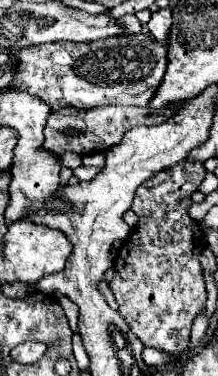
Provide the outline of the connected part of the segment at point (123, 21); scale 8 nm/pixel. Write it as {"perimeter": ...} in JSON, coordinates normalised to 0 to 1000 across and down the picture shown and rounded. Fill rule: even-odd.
{"perimeter":[[[564,43],[537,53],[537,64],[573,74],[564,90],[638,90],[647,85],[647,59],[619,43]]]}

